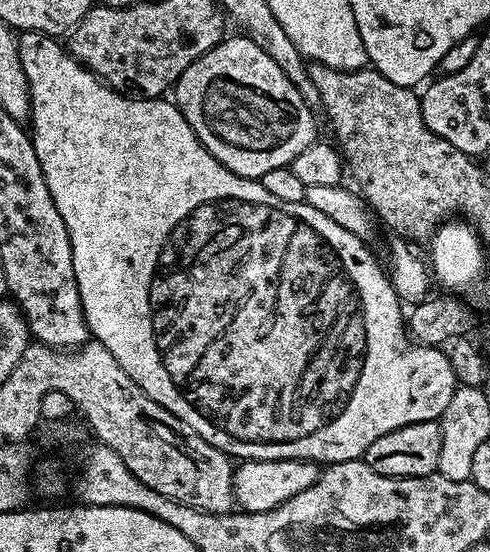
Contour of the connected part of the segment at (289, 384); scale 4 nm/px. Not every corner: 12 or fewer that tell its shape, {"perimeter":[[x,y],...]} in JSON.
{"perimeter":[[19,36],[88,333],[239,460],[442,417],[364,237],[260,183],[316,113]]}

